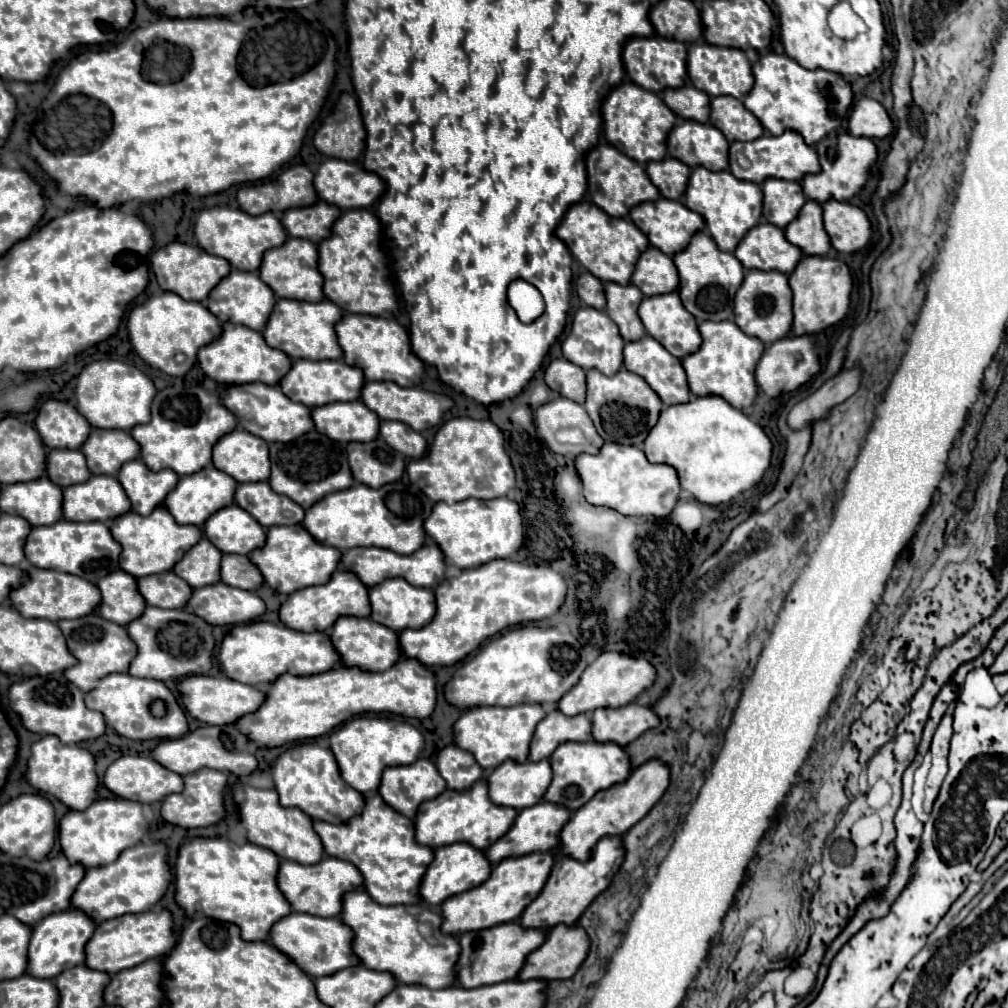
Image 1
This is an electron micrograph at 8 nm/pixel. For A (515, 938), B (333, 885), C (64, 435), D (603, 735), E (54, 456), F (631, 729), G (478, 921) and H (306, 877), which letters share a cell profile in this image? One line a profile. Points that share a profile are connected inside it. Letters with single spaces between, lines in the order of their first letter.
A
B H
C
D F
E
G

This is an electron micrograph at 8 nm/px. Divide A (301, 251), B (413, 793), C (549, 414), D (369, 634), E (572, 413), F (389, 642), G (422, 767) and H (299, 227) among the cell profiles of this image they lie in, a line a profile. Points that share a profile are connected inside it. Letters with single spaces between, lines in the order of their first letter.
A
B G
C E
D F
H

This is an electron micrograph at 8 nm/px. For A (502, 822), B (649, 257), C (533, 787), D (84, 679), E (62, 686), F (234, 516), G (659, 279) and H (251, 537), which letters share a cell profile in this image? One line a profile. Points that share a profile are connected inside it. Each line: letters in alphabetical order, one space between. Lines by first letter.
A
B G
C
D
E
F H

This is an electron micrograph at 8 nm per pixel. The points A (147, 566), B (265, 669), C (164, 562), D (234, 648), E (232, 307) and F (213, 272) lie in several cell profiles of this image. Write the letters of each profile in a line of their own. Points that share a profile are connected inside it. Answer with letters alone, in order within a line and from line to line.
A C
B D
E
F

